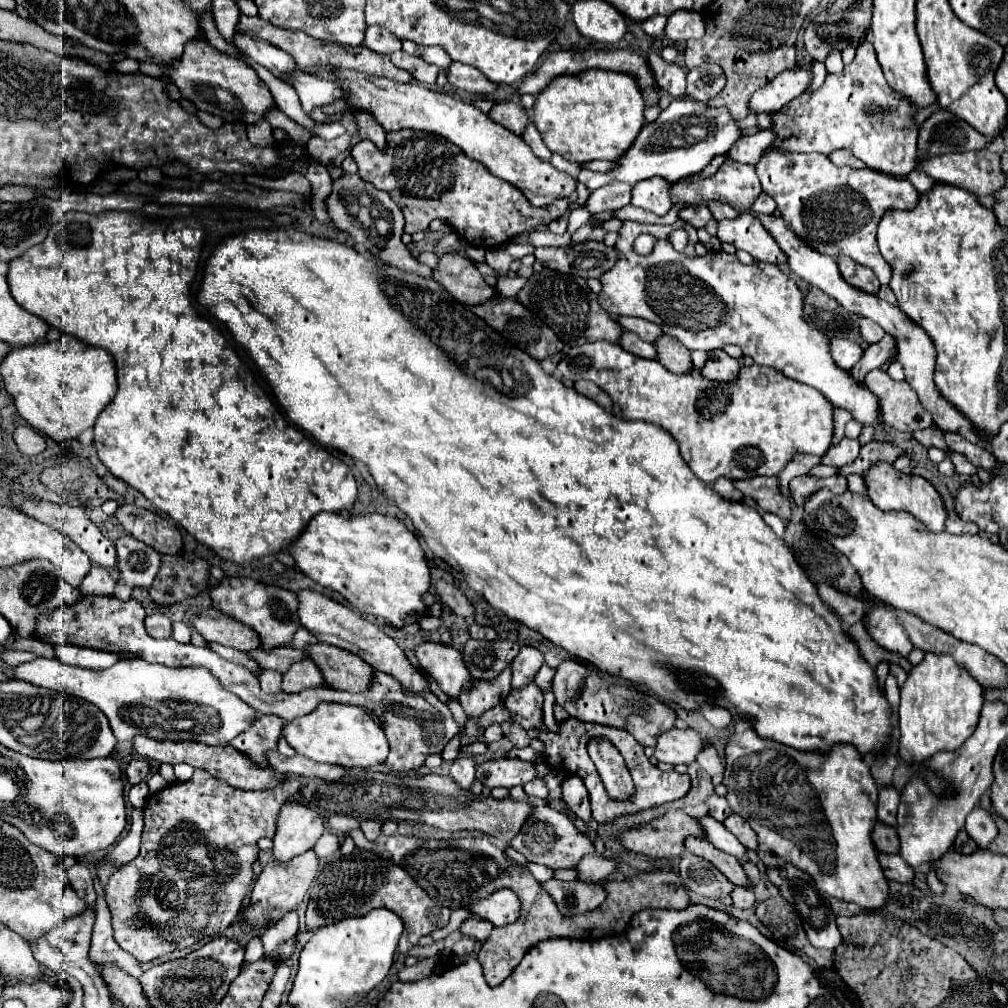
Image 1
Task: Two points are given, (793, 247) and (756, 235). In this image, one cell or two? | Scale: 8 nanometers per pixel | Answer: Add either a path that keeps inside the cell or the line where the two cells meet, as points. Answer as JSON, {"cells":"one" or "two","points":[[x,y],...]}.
{"cells":"two","points":[[756,214],[761,220],[763,227],[775,238],[779,247],[787,255],[788,263]]}

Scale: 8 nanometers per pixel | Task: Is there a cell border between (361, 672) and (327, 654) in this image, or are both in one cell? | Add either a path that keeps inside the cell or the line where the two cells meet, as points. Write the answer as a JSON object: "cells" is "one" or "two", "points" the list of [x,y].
{"cells":"one","points":[[345,660]]}

